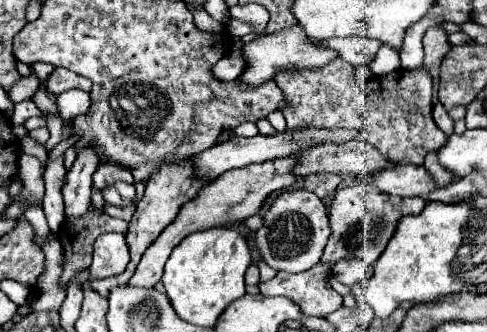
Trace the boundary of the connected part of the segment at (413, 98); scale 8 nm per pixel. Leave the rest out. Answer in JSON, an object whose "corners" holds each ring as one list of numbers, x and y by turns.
{"corners":[[334,59,320,69,308,69,302,73,282,73,276,77,276,85,284,95,284,107,280,109,286,117,286,133,316,127,316,129,354,129,360,133,362,141,374,145,388,161,398,163,412,163,422,165,424,155,430,151,440,149,446,143,446,135,436,127,432,119,432,75,424,67,416,69,398,69,388,75,380,75,380,81,374,77,358,83,354,79,356,67,344,63,342,59]]}

